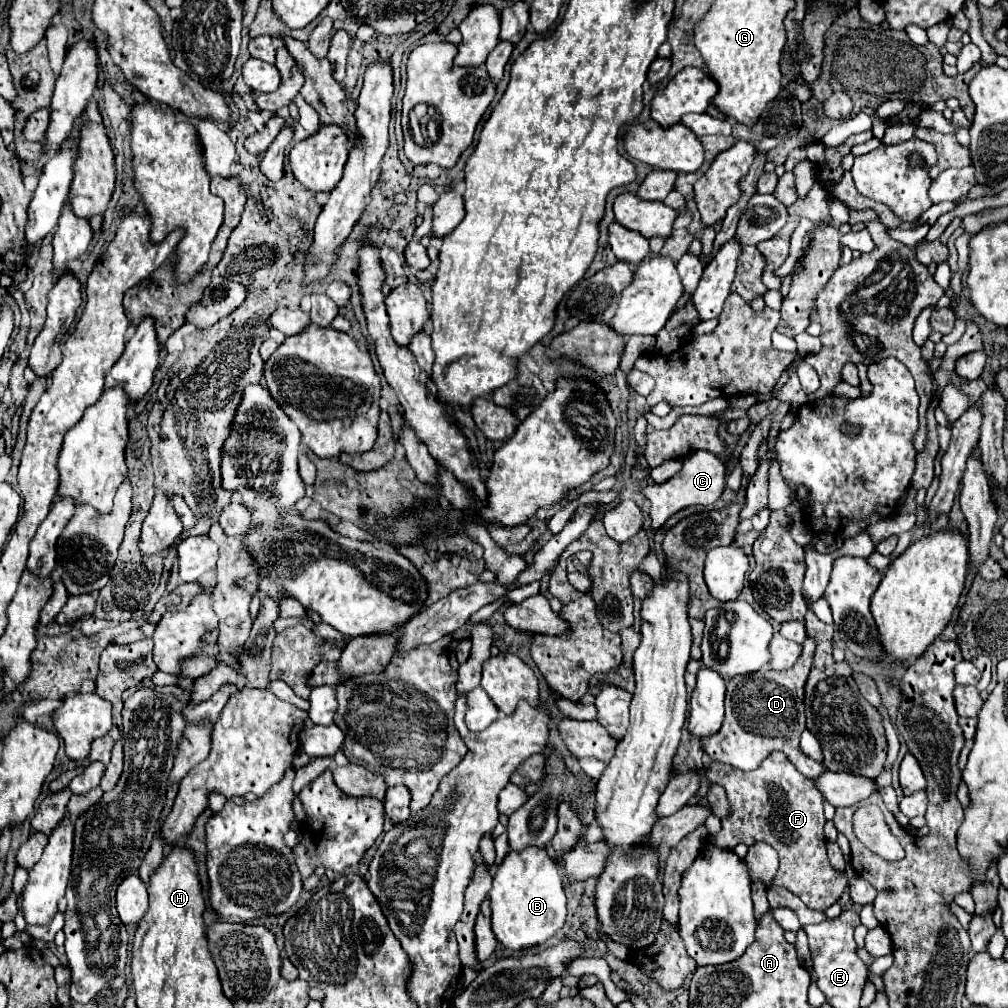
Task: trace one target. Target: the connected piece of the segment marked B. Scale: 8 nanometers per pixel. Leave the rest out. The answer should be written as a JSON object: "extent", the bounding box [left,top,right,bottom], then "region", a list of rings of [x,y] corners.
{"extent":[490,846,566,950],"region":[[[534,846],[514,854],[508,852],[496,868],[490,906],[492,930],[502,946],[522,950],[522,946],[538,946],[550,940],[566,920],[566,896],[554,858],[546,850],[534,850]]]}

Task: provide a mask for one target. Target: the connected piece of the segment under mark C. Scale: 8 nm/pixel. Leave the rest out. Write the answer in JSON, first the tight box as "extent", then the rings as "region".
{"extent":[642,450,726,528],"region":[[[696,450],[694,454],[686,456],[684,458],[684,466],[678,474],[674,474],[668,482],[664,484],[654,484],[654,486],[648,486],[642,490],[642,494],[652,502],[652,508],[650,508],[650,518],[652,518],[652,528],[660,528],[672,514],[676,514],[678,510],[686,508],[686,506],[692,506],[692,504],[702,504],[702,506],[710,506],[714,504],[724,488],[726,488],[726,466],[724,462],[710,454],[708,450]]]}

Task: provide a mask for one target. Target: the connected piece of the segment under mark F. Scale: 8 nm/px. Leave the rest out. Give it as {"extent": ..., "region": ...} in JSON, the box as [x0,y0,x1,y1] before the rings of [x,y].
{"extent":[704,752,848,912],"region":[[[782,752],[770,754],[764,764],[754,772],[742,772],[722,762],[712,762],[704,768],[704,778],[712,784],[720,784],[732,808],[730,818],[722,820],[722,830],[712,836],[714,844],[732,850],[736,844],[744,842],[752,846],[754,842],[770,844],[780,856],[780,868],[774,876],[772,886],[782,886],[794,892],[810,910],[826,912],[848,886],[844,874],[836,874],[826,856],[824,840],[824,812],[822,794],[810,786],[810,778],[804,776]]]}

